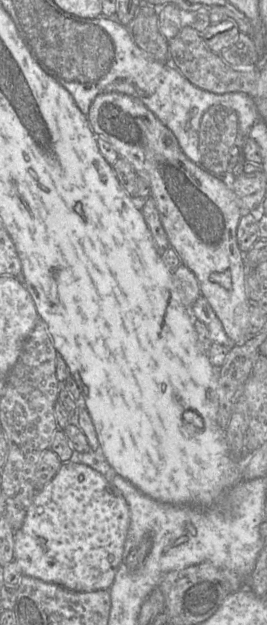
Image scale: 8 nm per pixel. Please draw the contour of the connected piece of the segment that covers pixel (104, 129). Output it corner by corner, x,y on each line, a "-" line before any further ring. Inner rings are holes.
118,92
102,93
96,96
90,106
87,120
95,136
107,140
119,157
127,160
138,177
145,179
151,189
162,226
169,244
179,255
182,264
196,276
201,295
211,305
232,344
242,343
247,336
246,312
247,267
244,254
237,242
237,227
243,215
239,200
229,187
227,179
221,179
198,164
193,163
182,151
177,138
140,100

